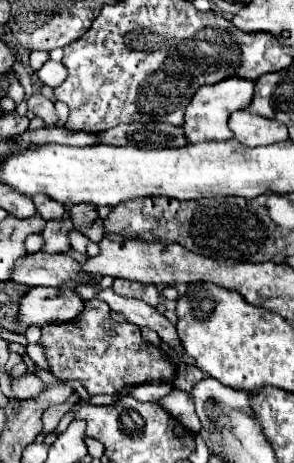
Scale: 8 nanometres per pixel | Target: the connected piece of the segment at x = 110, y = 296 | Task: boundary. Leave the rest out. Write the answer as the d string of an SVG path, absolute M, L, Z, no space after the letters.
M105 289L97 295L101 301L105 301L113 311L119 311L125 315L125 319L137 327L149 327L153 329L163 343L169 347L179 347L179 337L177 329L173 323L169 323L161 313L155 311L155 307L143 303L143 301L131 301L127 297L119 297L113 293L113 289Z

